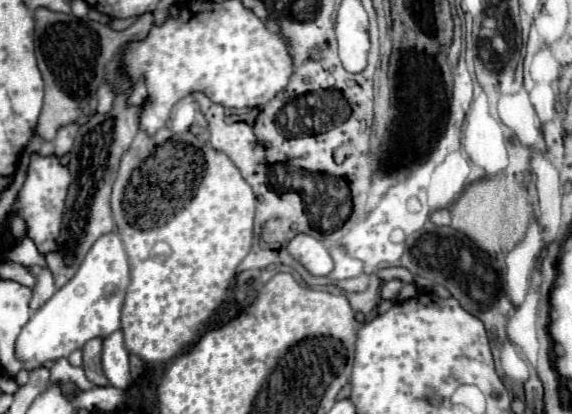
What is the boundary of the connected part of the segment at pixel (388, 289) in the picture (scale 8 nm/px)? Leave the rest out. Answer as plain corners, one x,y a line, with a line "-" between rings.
398,279
386,281
386,283
382,285
382,299
396,299
400,287
402,287
402,281
398,281

